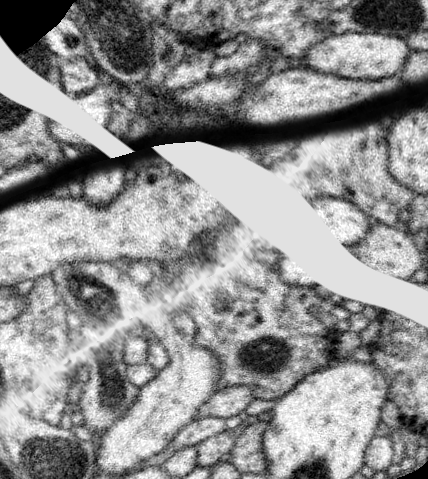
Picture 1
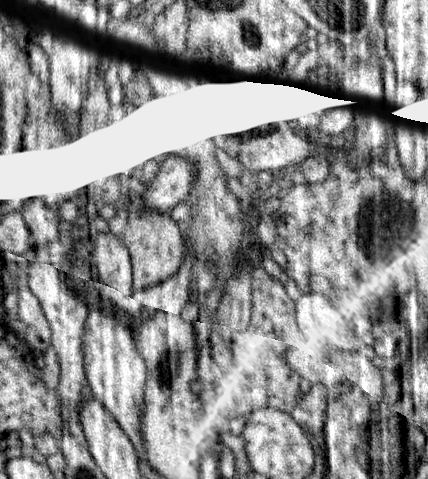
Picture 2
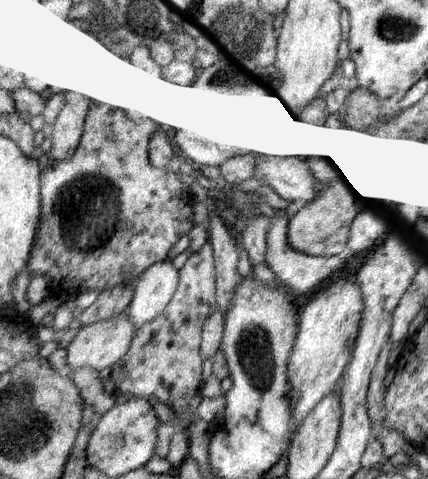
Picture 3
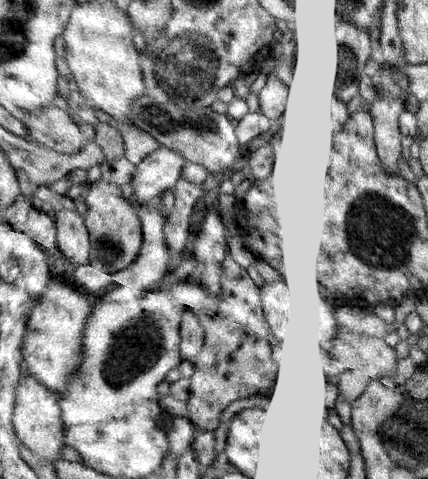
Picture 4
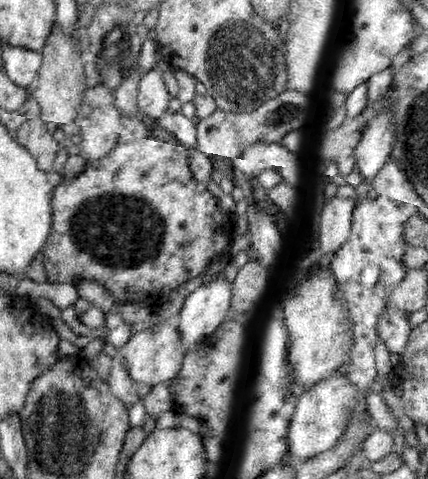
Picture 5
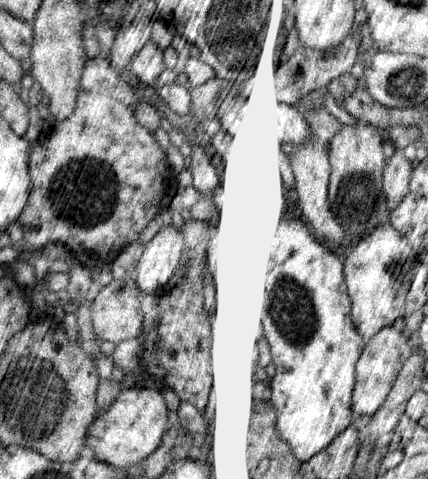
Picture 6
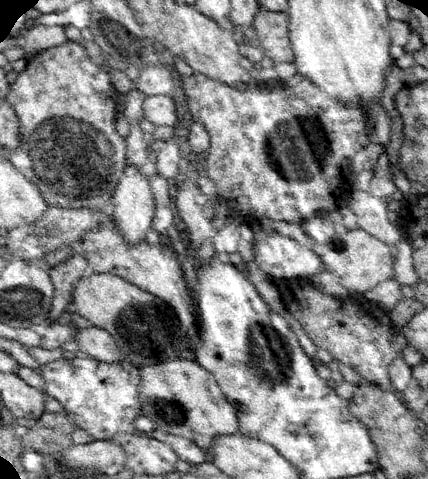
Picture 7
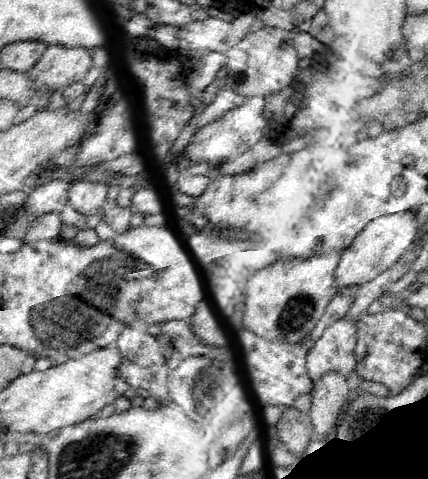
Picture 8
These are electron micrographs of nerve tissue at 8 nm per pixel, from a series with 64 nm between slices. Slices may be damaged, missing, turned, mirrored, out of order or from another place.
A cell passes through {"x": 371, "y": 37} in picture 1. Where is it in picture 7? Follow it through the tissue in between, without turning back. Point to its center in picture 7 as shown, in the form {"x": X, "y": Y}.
{"x": 248, "y": 461}

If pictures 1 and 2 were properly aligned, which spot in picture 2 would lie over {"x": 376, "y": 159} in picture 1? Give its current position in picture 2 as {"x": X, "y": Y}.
{"x": 249, "y": 397}

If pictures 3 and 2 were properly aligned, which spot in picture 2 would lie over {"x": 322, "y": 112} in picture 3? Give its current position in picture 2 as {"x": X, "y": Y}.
{"x": 133, "y": 83}

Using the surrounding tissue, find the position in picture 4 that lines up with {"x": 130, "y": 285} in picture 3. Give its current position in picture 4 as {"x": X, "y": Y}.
{"x": 344, "y": 310}

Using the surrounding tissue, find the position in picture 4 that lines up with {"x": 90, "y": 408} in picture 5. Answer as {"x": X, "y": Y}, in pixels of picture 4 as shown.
{"x": 387, "y": 396}

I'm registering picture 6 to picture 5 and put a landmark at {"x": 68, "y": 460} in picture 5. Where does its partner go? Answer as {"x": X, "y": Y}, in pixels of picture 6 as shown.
{"x": 37, "y": 425}

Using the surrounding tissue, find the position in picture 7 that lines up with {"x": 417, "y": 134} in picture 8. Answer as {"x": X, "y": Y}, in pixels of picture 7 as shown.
{"x": 347, "y": 433}

